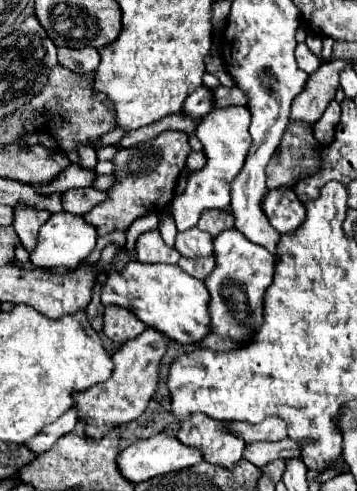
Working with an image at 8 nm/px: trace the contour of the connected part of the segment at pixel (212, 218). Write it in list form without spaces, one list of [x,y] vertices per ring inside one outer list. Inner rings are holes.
[[[205,210],[201,214],[201,218],[199,218],[197,228],[217,236],[219,232],[233,228],[233,222],[235,222],[235,218],[233,218],[231,212],[225,212],[225,210]]]

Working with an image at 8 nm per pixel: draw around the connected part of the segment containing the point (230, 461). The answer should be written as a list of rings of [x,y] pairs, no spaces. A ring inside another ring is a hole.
[[[193,414],[193,418],[181,422],[177,440],[185,446],[201,450],[205,462],[221,468],[233,468],[241,460],[245,442],[225,434],[223,426],[225,422],[213,422],[203,414]]]

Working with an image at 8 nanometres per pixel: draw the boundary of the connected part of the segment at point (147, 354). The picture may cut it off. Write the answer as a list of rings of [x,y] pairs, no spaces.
[[[147,328],[141,336],[125,342],[115,352],[113,376],[107,382],[97,386],[99,392],[103,392],[103,394],[95,394],[95,386],[73,394],[73,402],[75,402],[73,406],[77,408],[77,418],[85,422],[87,438],[93,438],[93,440],[103,438],[109,430],[113,430],[121,424],[133,422],[135,418],[139,418],[145,412],[145,408],[157,388],[159,362],[161,362],[161,356],[165,354],[165,342],[169,342],[169,340],[165,336],[161,336],[161,332]]]

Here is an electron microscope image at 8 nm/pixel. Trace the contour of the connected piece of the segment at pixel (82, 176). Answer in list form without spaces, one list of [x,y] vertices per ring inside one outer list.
[[[71,164],[67,170],[63,170],[59,176],[55,176],[51,182],[47,184],[33,184],[33,188],[37,190],[37,194],[63,194],[65,190],[71,188],[85,188],[91,186],[95,178],[93,170],[83,170],[77,164]]]

